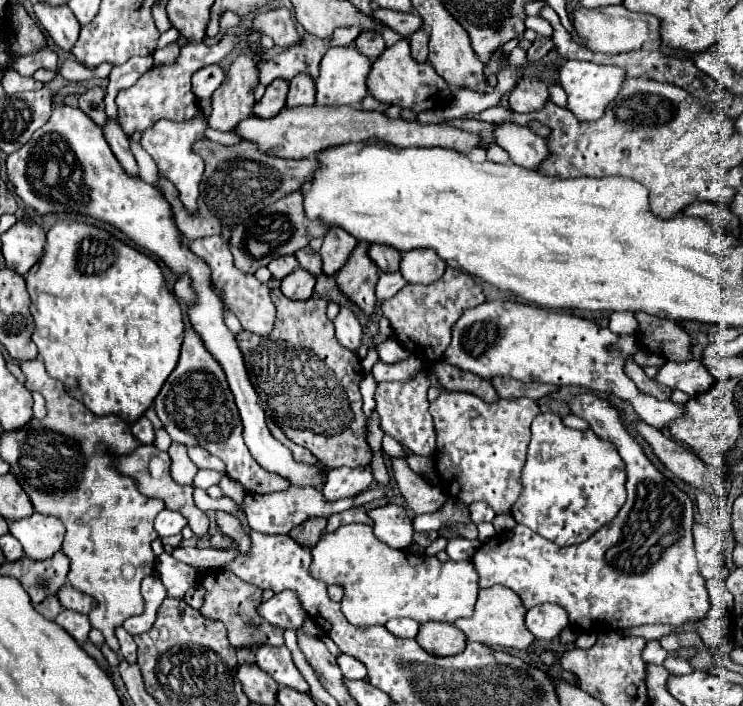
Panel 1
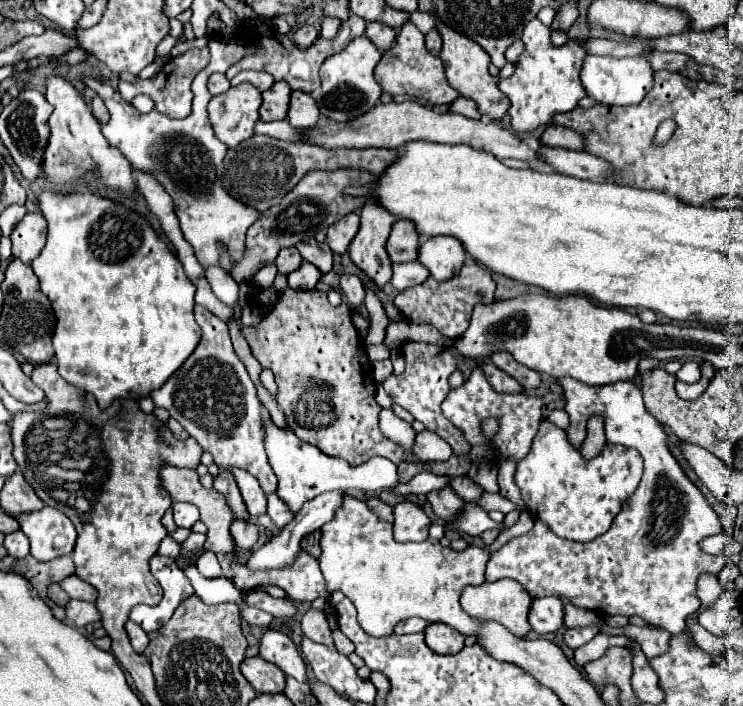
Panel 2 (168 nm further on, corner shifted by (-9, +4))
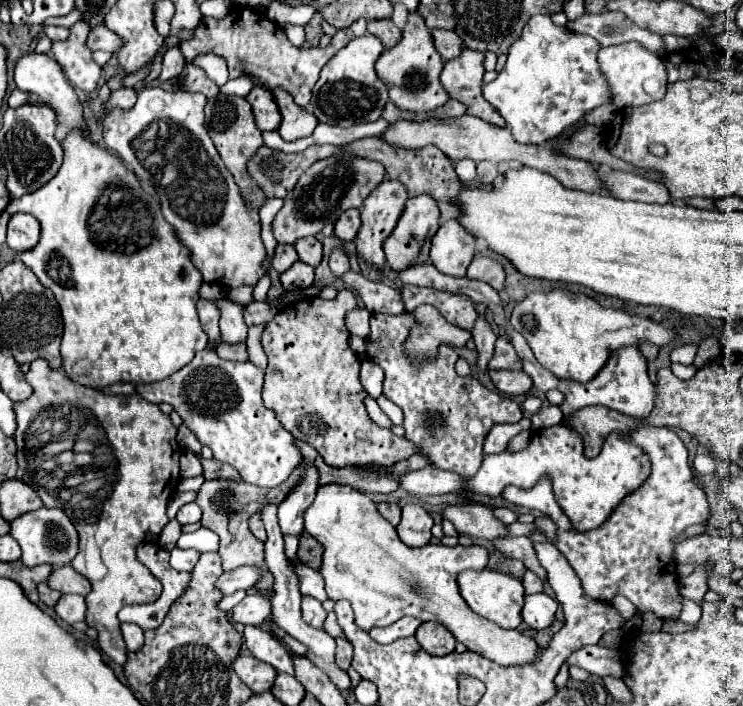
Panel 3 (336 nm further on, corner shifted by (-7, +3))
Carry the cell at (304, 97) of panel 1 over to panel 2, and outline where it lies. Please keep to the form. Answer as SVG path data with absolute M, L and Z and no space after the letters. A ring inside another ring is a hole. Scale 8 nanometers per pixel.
M293 91L289 103L289 115L287 115L289 123L297 129L305 129L305 127L313 127L319 121L319 117L321 117L319 107L311 95L305 91Z

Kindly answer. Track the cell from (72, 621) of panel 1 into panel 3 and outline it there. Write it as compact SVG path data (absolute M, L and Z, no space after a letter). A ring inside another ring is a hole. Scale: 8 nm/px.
M63 594L59 598L59 602L55 604L57 616L67 624L81 622L85 618L85 610L87 610L85 608L85 600L79 594Z

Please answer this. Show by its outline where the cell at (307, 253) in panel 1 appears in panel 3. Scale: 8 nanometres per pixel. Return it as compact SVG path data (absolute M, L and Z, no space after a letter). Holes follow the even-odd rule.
M301 238L301 240L297 240L295 250L299 254L299 260L313 266L313 268L323 258L323 248L321 248L321 242L317 238Z

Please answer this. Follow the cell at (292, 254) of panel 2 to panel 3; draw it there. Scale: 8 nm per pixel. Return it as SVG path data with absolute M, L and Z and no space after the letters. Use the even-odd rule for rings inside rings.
M277 244L273 260L271 260L271 266L281 274L289 266L293 266L297 260L299 260L299 256L297 256L297 252L295 252L295 248L291 244Z

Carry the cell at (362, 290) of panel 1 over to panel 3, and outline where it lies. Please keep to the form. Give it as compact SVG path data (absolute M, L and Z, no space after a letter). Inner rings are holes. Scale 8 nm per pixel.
M383 180L365 200L361 208L361 230L357 234L357 256L365 258L369 264L377 264L381 268L385 264L385 252L383 252L383 242L385 238L393 232L403 208L407 202L407 190L399 180Z

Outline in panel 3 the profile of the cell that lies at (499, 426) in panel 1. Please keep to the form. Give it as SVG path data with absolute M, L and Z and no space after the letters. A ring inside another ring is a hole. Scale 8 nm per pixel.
M479 314L471 334L473 334L473 342L477 346L477 366L479 366L479 370L487 370L487 362L493 356L493 344L497 340L497 334L493 332L485 314Z

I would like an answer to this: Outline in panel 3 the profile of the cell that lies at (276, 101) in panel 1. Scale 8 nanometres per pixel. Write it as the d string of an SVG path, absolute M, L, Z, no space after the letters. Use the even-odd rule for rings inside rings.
M255 86L247 96L247 102L253 108L255 124L261 132L265 130L277 130L281 124L281 114L277 112L277 106L273 104L273 96L269 96L269 90Z

